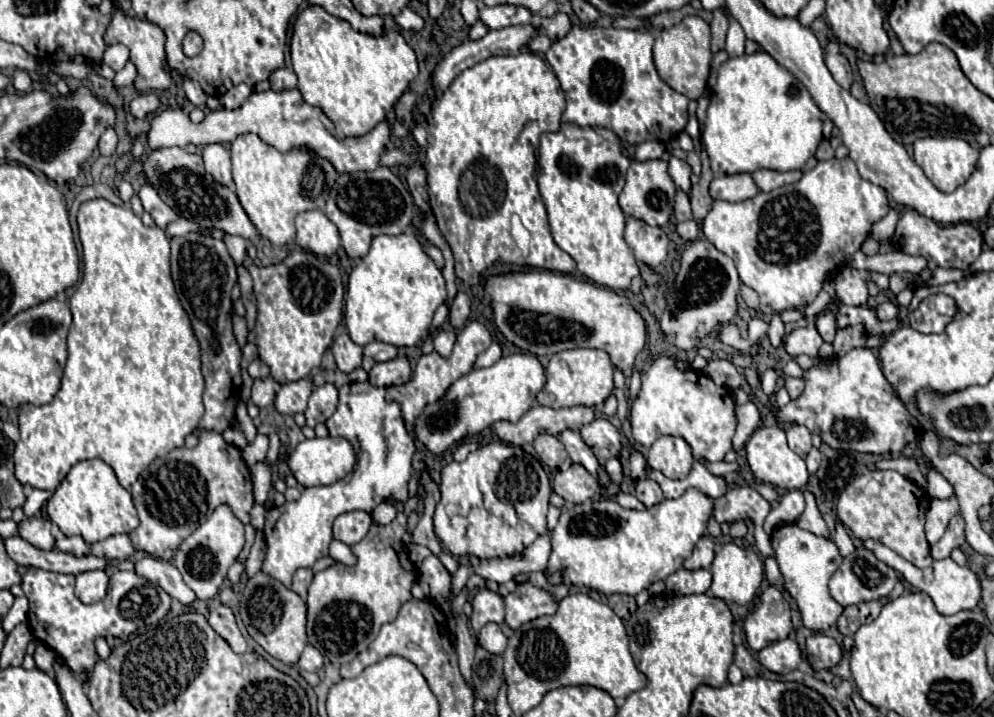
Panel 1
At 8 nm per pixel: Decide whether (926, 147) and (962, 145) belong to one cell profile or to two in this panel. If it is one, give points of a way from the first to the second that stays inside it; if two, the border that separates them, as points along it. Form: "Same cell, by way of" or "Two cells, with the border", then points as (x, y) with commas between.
Same cell, by way of (944, 148)

